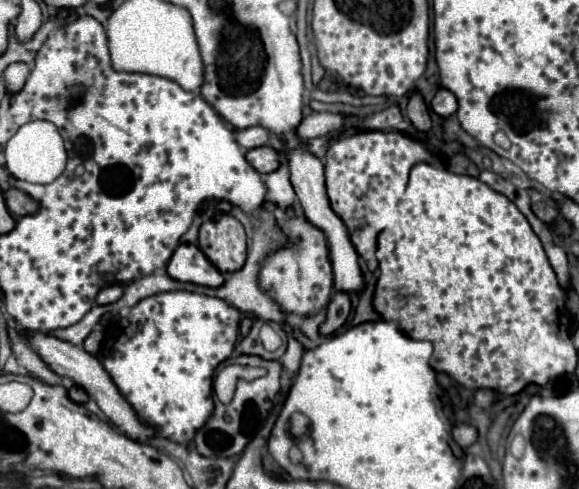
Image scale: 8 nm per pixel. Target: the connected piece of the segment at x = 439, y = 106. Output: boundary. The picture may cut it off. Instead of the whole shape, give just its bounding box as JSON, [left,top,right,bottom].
[430,89,458,117]

